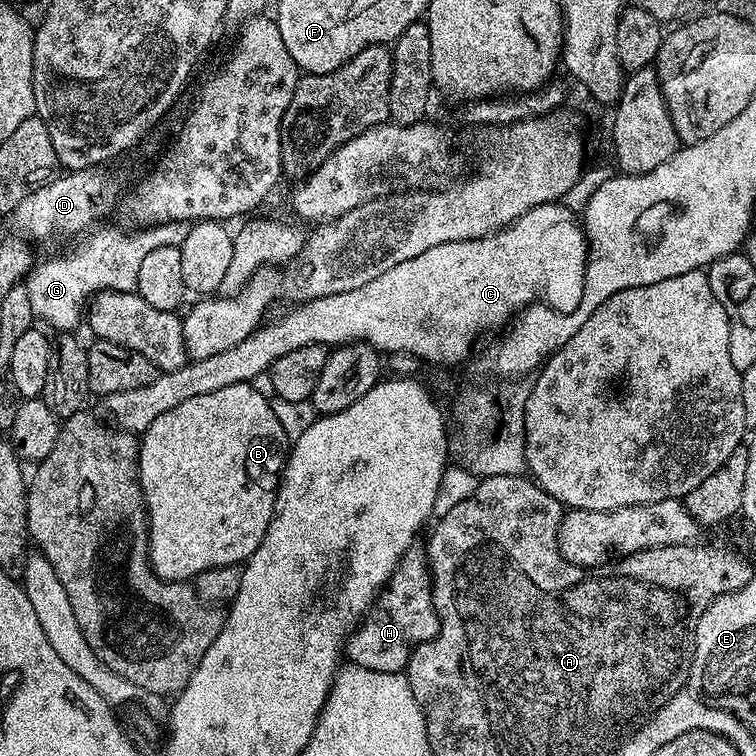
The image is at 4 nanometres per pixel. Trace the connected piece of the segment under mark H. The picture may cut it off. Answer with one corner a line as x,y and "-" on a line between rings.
413,546
404,553
375,604
348,638
347,659
360,668
375,672
404,672
414,649
433,640
440,631
440,620
432,601
432,574
425,553
421,549
419,552
418,548

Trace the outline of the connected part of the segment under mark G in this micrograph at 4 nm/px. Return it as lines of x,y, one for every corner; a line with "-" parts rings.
171,220
165,224
153,224
141,227
140,232
132,232
127,236
124,232
96,232
87,237
88,245
85,248
76,248
65,256
56,256
53,260
44,260
35,265
26,277
32,315
37,321
45,320
47,327
60,328
56,330
72,330
76,323
81,323
86,312
86,305
97,292
135,292
138,269
146,259
150,250
158,250
160,246
179,246
187,236
189,225
182,220

